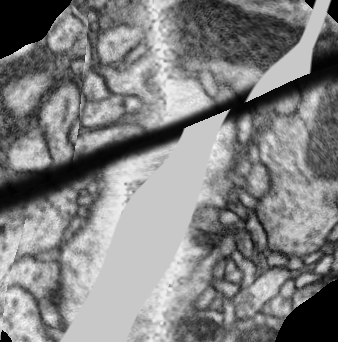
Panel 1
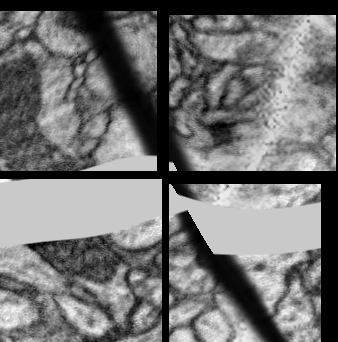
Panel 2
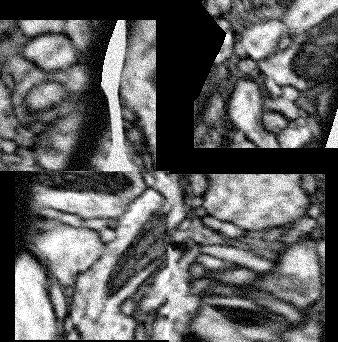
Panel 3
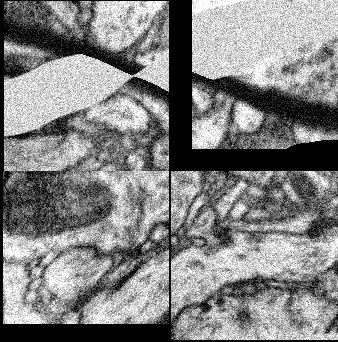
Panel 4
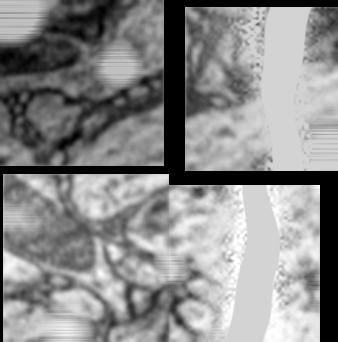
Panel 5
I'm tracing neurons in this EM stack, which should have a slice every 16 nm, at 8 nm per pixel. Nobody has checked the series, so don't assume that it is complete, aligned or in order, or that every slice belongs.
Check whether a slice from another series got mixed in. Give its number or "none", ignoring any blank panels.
none

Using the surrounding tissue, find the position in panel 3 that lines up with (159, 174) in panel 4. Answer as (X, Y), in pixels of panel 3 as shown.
(254, 188)

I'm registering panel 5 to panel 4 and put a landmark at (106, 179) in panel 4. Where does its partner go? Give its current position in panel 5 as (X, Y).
(78, 42)

